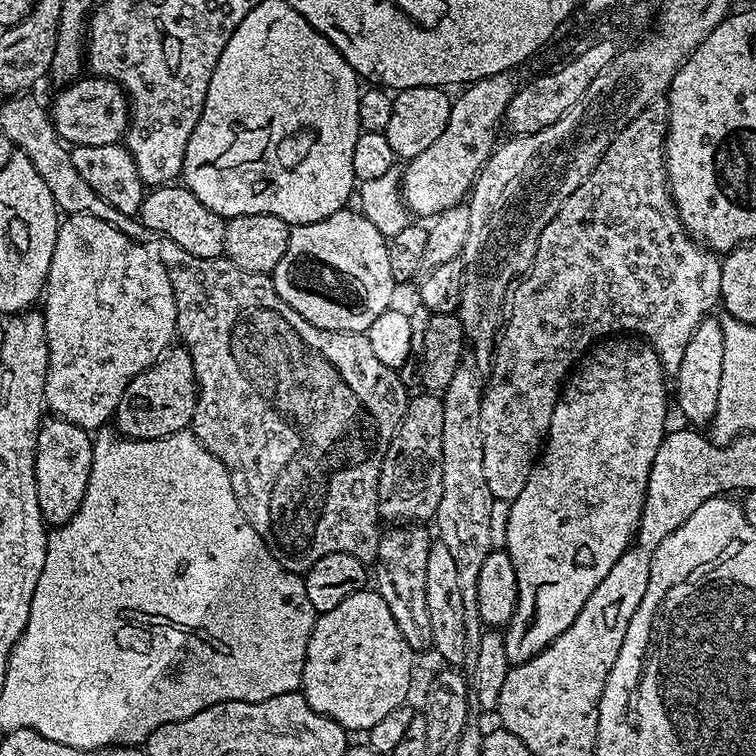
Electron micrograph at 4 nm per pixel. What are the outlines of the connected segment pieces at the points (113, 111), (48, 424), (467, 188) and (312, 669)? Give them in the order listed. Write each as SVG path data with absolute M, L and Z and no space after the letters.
M85 75L61 87L50 104L53 126L68 146L110 146L121 143L128 130L130 105L124 88L104 76Z
M48 418L41 423L36 439L36 465L34 478L38 490L38 506L44 515L45 525L66 523L82 506L86 486L92 469L92 441L89 429L74 426L59 418Z
M515 71L494 74L490 78L475 80L452 101L450 122L439 138L427 150L407 161L402 172L402 191L409 213L433 218L440 212L461 203L471 193L476 175L497 147L496 131L501 131L506 106L514 98L518 87Z
M365 590L350 594L346 602L316 617L306 646L302 695L314 710L318 710L318 714L338 722L349 733L367 734L381 718L390 714L390 710L401 707L407 701L404 699L412 688L412 659L412 648L406 638L402 638L402 630L398 630L398 622L394 622L394 614L390 614L390 606L386 606L380 593Z

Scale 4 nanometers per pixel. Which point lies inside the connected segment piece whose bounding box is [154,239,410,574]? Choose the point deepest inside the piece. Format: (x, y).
(301, 417)

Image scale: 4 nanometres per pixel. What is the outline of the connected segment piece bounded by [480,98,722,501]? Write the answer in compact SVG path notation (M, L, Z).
M657 98L638 114L622 129L610 142L606 154L594 166L594 170L566 198L562 210L554 214L554 218L542 230L538 238L538 250L536 251L536 261L532 264L532 269L528 271L524 281L518 286L516 298L512 303L512 313L508 316L508 323L504 325L503 332L498 337L496 351L492 358L490 371L486 376L486 387L480 397L480 421L482 422L482 470L486 474L486 486L490 486L490 494L493 500L516 500L518 494L526 486L526 482L532 473L532 467L536 465L537 459L545 443L550 418L554 414L554 406L560 401L561 391L570 375L577 367L578 361L599 341L601 338L611 337L613 334L631 334L636 338L643 338L652 345L658 354L660 365L664 367L665 373L669 377L675 378L678 374L678 366L682 366L682 354L686 354L686 342L698 330L698 322L702 322L704 317L713 311L712 307L720 304L720 291L722 290L722 270L721 261L717 253L699 245L689 236L684 228L684 223L680 220L680 215L676 209L668 190L668 175L664 165L664 136L668 132L668 102L667 99Z

